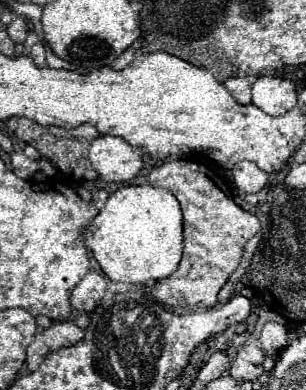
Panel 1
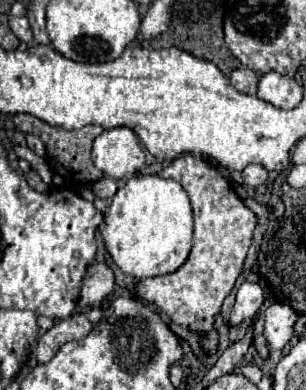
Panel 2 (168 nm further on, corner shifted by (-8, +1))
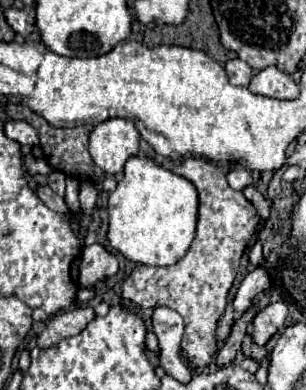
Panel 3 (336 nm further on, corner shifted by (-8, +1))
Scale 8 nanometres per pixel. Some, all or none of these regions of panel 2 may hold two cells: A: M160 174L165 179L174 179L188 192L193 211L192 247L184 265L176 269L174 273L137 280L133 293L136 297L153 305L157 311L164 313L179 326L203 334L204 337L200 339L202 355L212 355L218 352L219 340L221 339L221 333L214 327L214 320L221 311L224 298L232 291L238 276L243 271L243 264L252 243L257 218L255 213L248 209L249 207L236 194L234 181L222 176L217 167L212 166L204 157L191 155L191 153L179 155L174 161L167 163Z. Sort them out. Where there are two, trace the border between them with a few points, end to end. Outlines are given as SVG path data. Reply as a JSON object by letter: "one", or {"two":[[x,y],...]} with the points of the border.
{"A":"one"}

